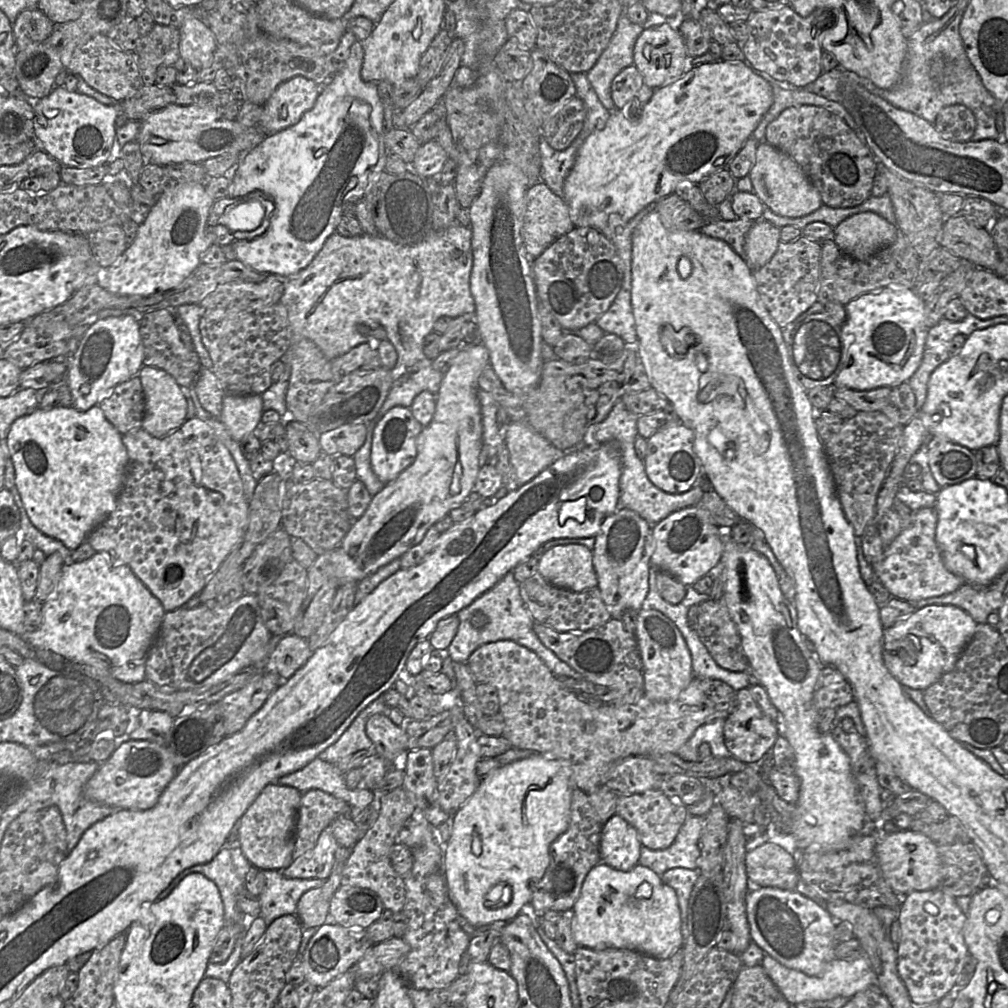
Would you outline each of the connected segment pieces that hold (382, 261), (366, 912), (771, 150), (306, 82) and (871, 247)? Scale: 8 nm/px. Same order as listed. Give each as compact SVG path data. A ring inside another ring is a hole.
M455 223L448 228L435 231L420 243L411 246L399 245L381 236L363 233L360 236L345 237L337 231L325 241L312 262L296 275L284 281L284 292L280 303L286 308L292 333L292 342L308 339L332 361L352 348L363 343L373 343L362 335L359 327L383 327L387 340L394 346L397 362L391 374L391 387L376 417L367 423L365 441L352 456L356 469L356 479L361 481L371 497L380 492L386 484L381 482L371 468L370 452L373 430L377 422L393 407L410 408L414 398L423 391L437 395L444 374L432 367L432 361L423 353L423 342L433 332L435 322L448 316L469 316L474 318L475 302L470 291L472 231L470 228Z
M341 885L329 907L331 921L345 928L366 929L387 910L372 890Z
M765 141L758 143L755 162L748 177L756 196L777 215L799 218L814 212L823 204L818 190L802 168L789 155Z
M295 76L281 83L265 102L258 127L265 135L272 135L295 125L305 112L312 109L320 92L321 86L303 76Z
M862 212L839 223L833 228L830 238L845 254L865 261L892 243L897 234L896 225L874 212Z

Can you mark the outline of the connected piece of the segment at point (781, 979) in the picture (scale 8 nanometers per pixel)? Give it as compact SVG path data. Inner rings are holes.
M769 954L764 955L761 965L783 996L794 1005L831 1000L839 996L851 998L857 992L877 984L876 974L866 956L853 960L835 958L817 976L809 976L801 971L788 968Z

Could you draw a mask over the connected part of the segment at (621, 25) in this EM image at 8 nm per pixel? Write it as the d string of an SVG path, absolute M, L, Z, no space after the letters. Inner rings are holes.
M625 11L619 16L615 31L594 66L586 73L598 99L609 110L616 110L611 97L611 83L624 68L633 65L635 42L642 31L648 27L669 21L658 13L649 13L643 25L632 23Z

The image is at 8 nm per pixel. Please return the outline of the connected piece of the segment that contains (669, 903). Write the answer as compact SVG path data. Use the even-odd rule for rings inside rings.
M602 861L599 862L587 874L580 896L572 910L574 911L573 935L580 947L627 948L657 959L668 958L677 948L683 947L680 909L675 890L665 884L654 871L640 864L624 872L616 870Z

